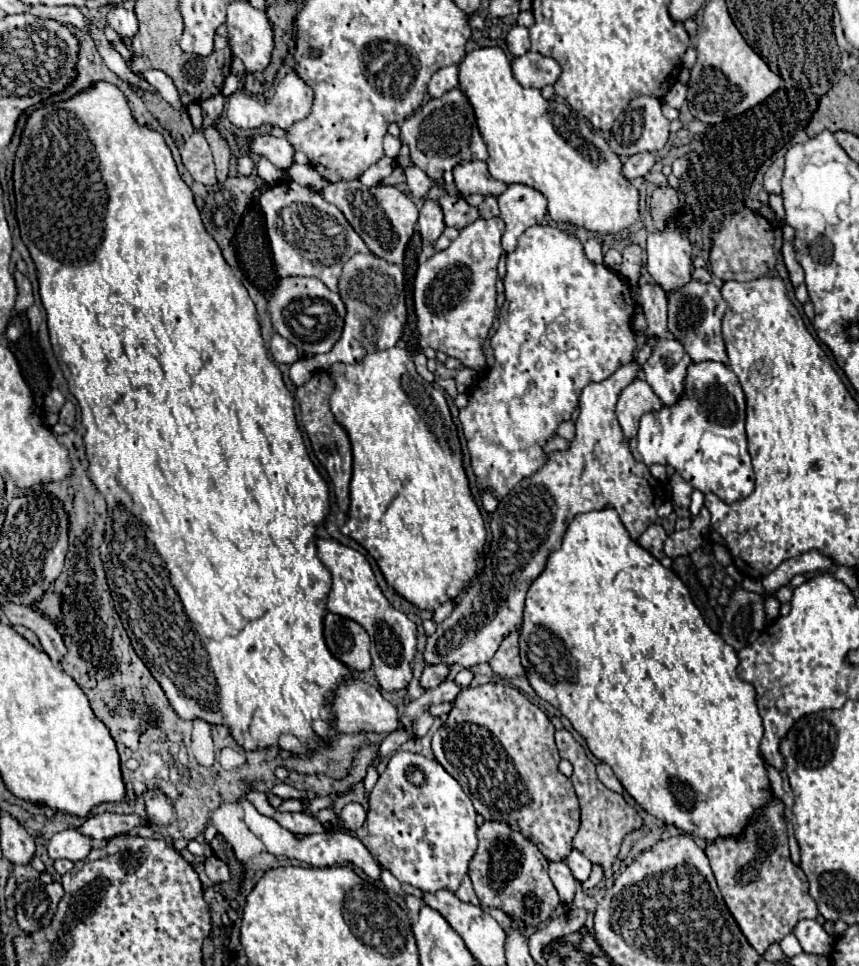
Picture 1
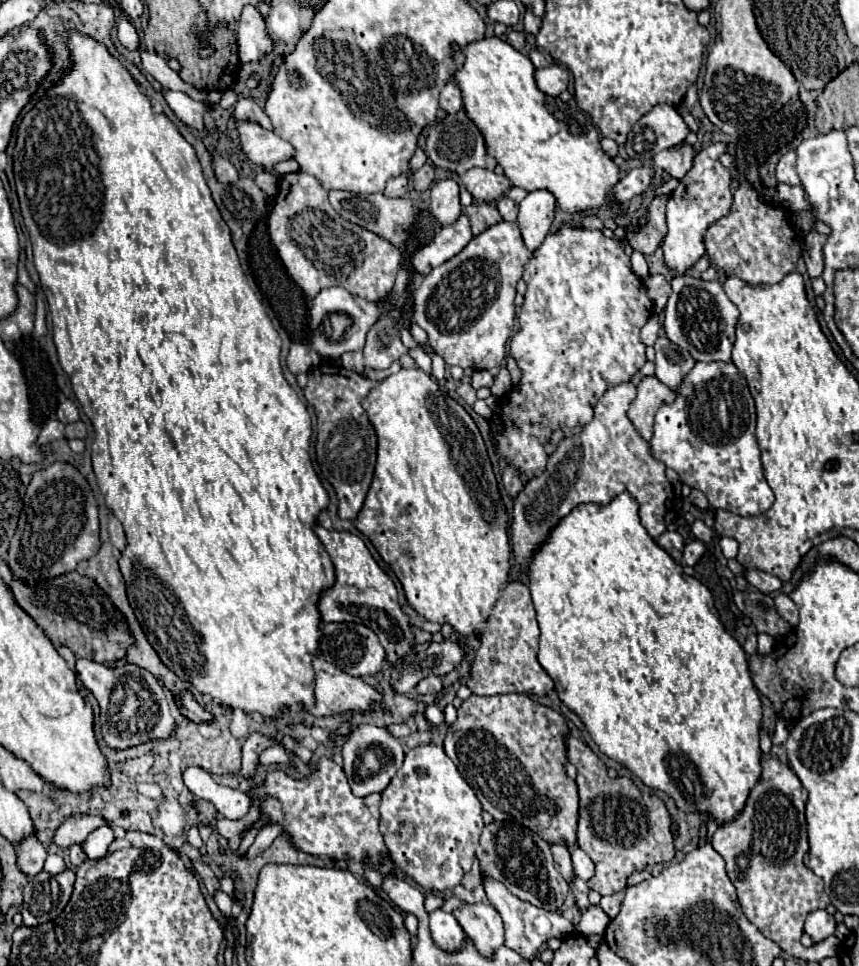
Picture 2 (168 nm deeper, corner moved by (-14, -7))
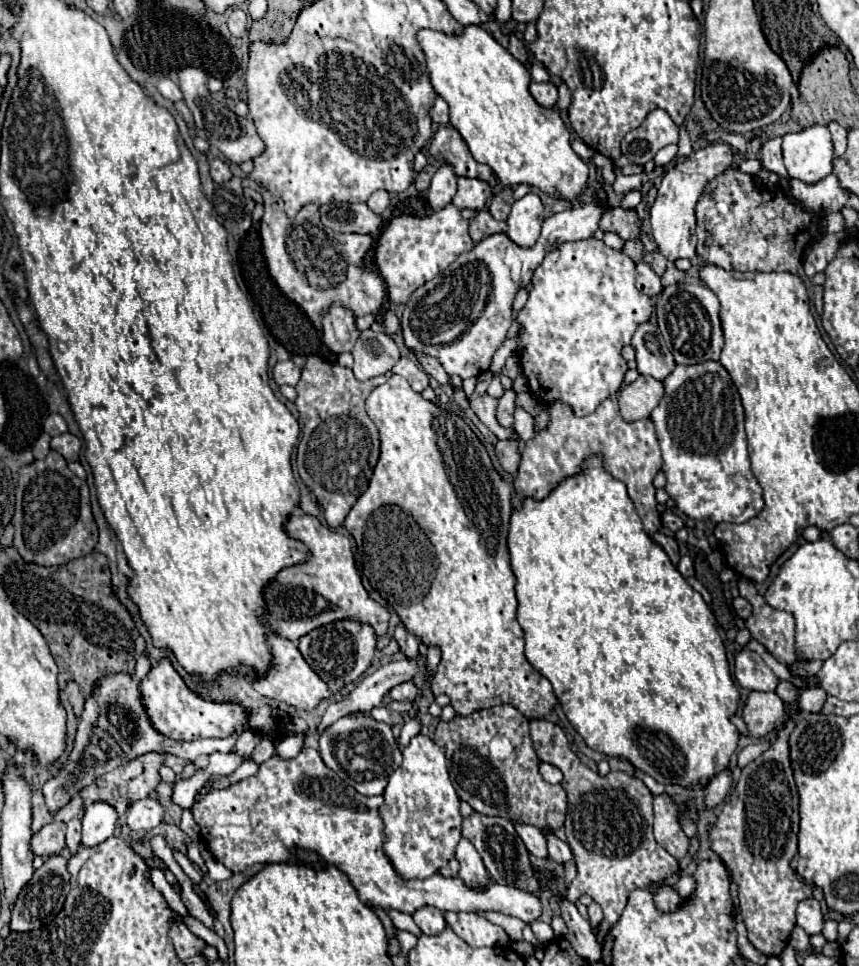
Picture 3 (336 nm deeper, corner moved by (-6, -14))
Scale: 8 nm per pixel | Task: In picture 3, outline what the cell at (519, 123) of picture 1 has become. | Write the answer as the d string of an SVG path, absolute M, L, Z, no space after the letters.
M470 24L460 34L420 30L418 44L426 58L428 78L450 106L450 124L462 134L472 156L488 164L504 186L528 184L566 200L584 192L586 162L572 150L560 112L542 108L528 92L530 72L484 28Z

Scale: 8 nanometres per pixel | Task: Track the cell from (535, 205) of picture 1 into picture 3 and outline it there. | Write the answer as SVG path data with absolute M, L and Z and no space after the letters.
M530 192L522 200L516 200L508 216L508 236L522 248L536 244L544 222L544 206L540 198Z

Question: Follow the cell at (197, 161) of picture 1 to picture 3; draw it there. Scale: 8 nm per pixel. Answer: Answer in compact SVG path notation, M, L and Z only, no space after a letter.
M214 158L214 160L210 160L210 176L214 178L214 182L222 184L222 182L228 182L232 178L232 172L224 160Z

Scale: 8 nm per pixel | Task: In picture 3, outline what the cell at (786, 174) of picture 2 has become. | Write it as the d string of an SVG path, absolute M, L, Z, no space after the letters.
M772 138L768 140L764 146L762 146L762 166L778 176L786 176L786 168L784 168L784 162L782 162L782 148L780 148L782 140L780 138Z

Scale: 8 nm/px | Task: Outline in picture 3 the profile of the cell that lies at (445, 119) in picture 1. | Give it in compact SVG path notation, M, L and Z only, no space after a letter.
M454 126L438 128L438 132L432 136L432 142L430 142L430 154L434 158L442 158L444 162L450 162L454 166L456 176L478 178L484 182L488 182L494 176L490 166L480 164L472 158L464 138Z

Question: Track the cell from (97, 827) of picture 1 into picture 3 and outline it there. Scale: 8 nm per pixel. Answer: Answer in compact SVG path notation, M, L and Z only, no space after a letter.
M52 820L42 830L32 834L30 848L36 856L52 856L58 854L64 848L64 836L66 836L66 824Z

